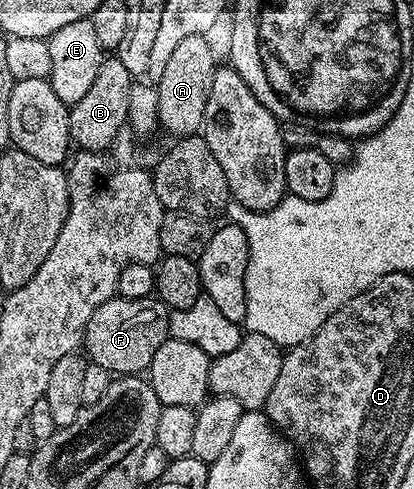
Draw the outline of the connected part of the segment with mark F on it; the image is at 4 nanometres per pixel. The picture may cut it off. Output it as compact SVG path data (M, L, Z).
M113 296L99 305L85 328L83 349L86 358L113 375L146 372L155 352L169 333L169 308L156 297L127 299Z

